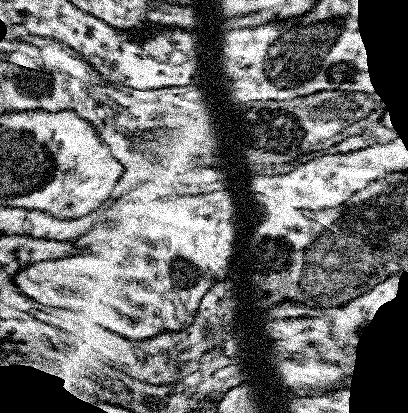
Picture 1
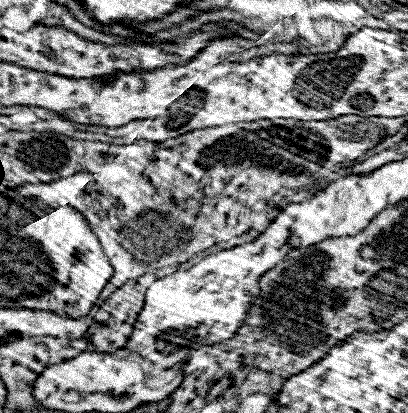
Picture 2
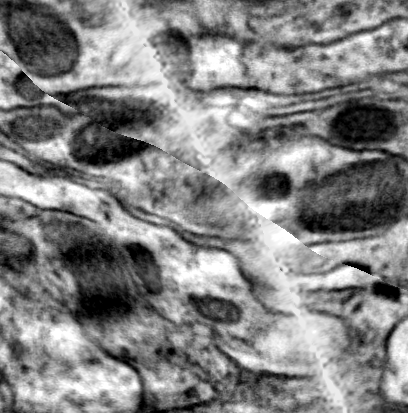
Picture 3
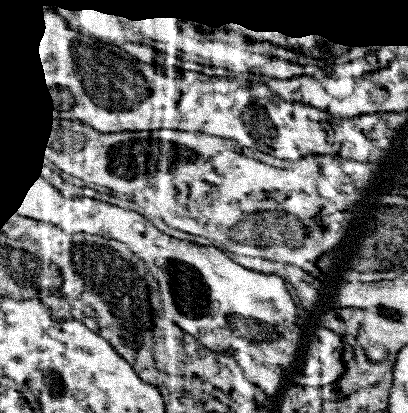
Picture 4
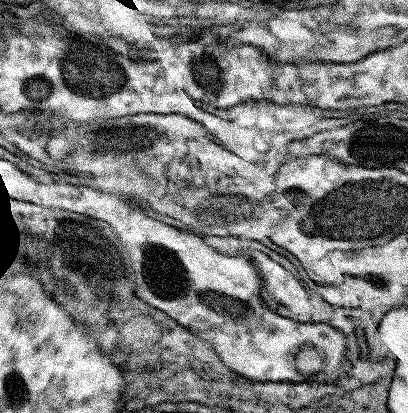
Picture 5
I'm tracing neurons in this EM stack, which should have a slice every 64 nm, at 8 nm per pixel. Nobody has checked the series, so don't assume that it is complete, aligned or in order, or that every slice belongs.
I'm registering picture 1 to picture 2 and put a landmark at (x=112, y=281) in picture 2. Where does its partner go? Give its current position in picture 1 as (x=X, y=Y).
(x=128, y=177)

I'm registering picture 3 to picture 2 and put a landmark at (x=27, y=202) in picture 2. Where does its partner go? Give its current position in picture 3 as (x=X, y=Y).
(x=378, y=166)

